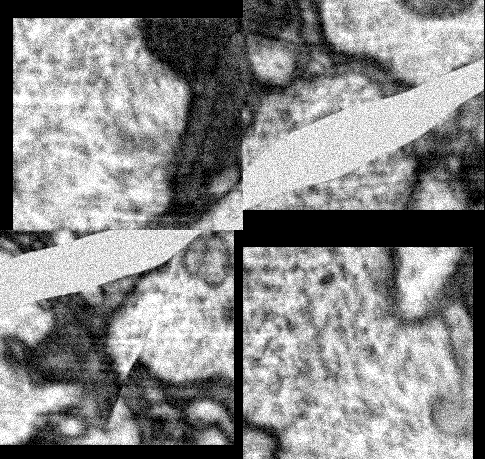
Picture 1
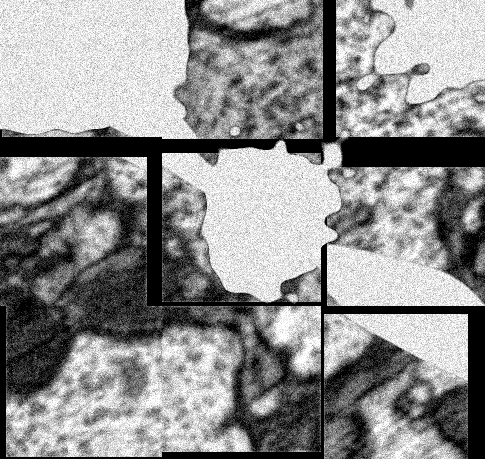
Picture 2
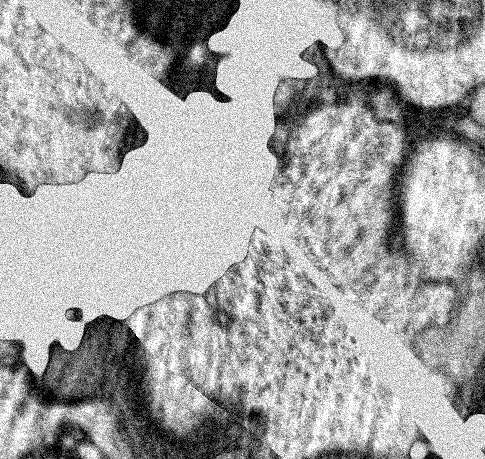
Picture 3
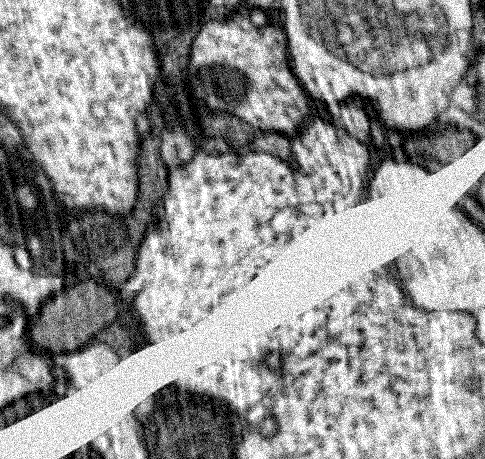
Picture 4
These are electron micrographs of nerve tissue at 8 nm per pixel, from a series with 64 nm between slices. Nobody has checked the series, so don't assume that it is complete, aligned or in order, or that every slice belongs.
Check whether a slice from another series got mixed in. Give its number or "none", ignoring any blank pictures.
none

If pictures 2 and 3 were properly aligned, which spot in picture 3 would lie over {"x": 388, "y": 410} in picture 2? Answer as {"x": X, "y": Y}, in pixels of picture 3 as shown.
{"x": 76, "y": 423}

